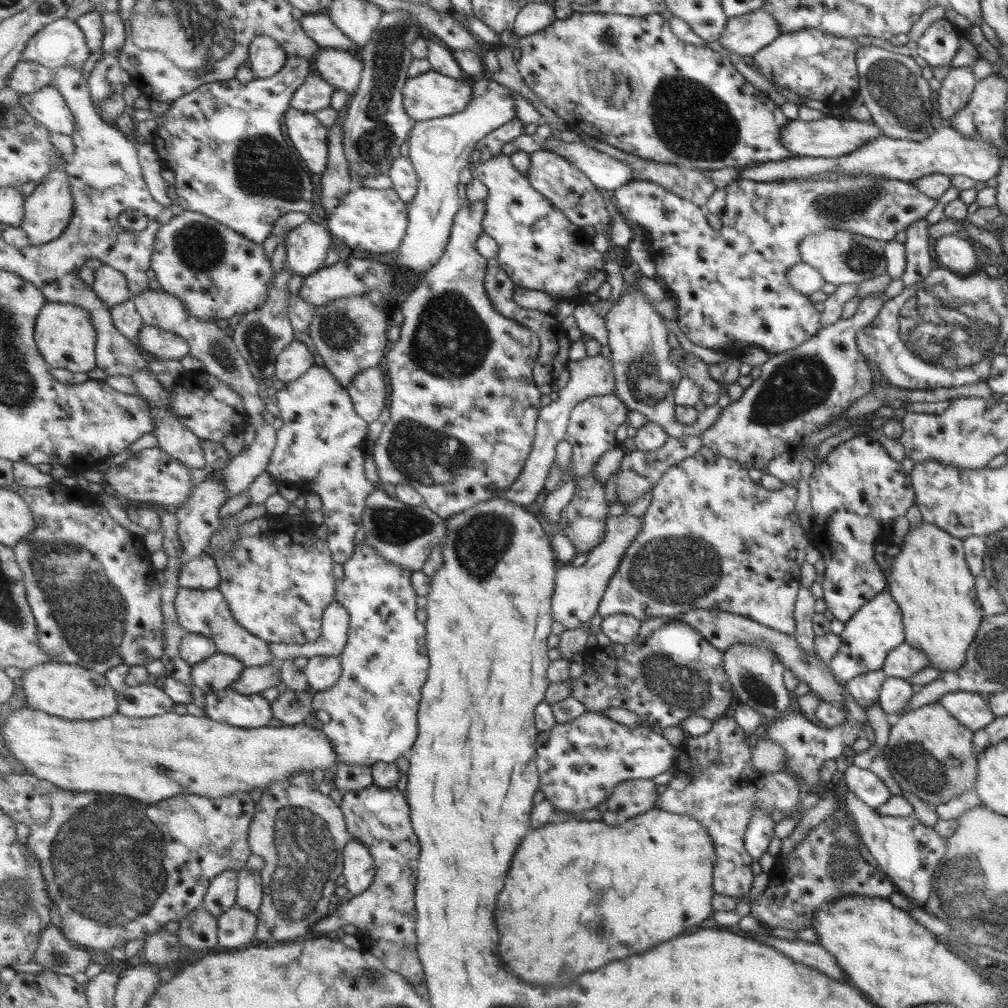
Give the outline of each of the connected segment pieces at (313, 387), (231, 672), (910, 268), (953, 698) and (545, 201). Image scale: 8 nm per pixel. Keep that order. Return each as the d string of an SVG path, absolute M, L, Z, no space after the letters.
M313 365L299 380L285 384L285 388L274 394L283 423L278 430L278 443L268 466L269 476L279 485L293 484L301 490L313 490L320 496L324 523L328 527L326 541L332 550L333 560L344 565L354 555L355 534L363 525L362 518L368 498L377 490L368 479L365 468L367 456L363 446L367 442L365 438L369 438L369 424L357 414L356 403L353 402L349 389L325 366Z
M217 652L213 657L192 665L194 683L205 692L227 689L240 680L245 670L244 662L232 655Z
M917 219L905 228L904 271L900 278L904 287L912 287L921 282L931 270L929 242L927 242L928 226L924 219Z
M953 691L942 694L937 700L956 721L969 731L977 731L993 722L995 716L989 710L986 699L977 693Z
M501 154L490 158L487 162L475 162L470 165L474 178L481 180L489 189L486 200L486 213L483 221L484 232L489 234L500 246L497 260L504 267L509 278L517 285L542 290L550 295L558 294L561 300L576 304L577 300L586 300L605 284L605 253L596 250L595 241L588 230L571 222L570 218L557 208L544 194L541 194L529 183L528 176L523 175L515 166L509 155Z

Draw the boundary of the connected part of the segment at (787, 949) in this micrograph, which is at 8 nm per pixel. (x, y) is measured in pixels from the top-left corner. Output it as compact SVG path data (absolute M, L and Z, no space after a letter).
M761 934L756 936L756 940L788 956L793 959L793 962L800 962L805 966L810 966L821 971L821 974L825 974L829 978L849 982L848 977L840 969L836 960L816 943L806 942L798 938L788 940Z

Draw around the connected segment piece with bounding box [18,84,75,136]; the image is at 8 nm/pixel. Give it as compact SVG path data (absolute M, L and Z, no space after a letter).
M54 85L44 86L33 94L18 94L20 106L29 116L45 124L51 133L72 136L75 132L75 116L67 106L65 97Z

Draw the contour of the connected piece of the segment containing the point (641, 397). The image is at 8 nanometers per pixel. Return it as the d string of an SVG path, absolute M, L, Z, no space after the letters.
M634 277L631 280L634 289L621 295L605 316L616 378L614 394L629 407L630 411L642 412L651 421L662 426L671 438L697 437L719 418L722 408L718 403L706 406L696 425L686 425L678 420L676 389L684 376L672 359L672 349L669 346L669 332L672 328L664 322L654 304L645 297L641 286L636 284L636 279Z

